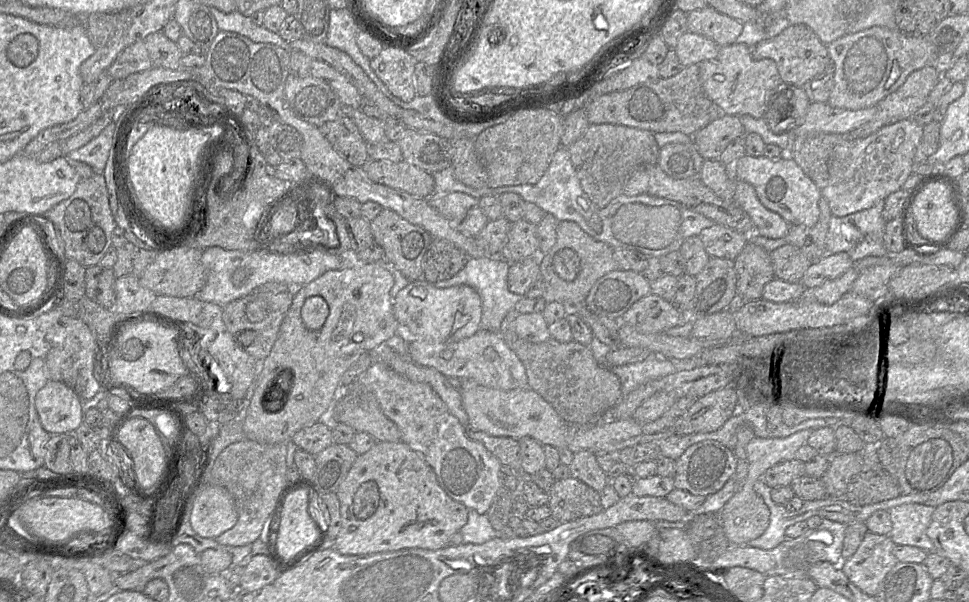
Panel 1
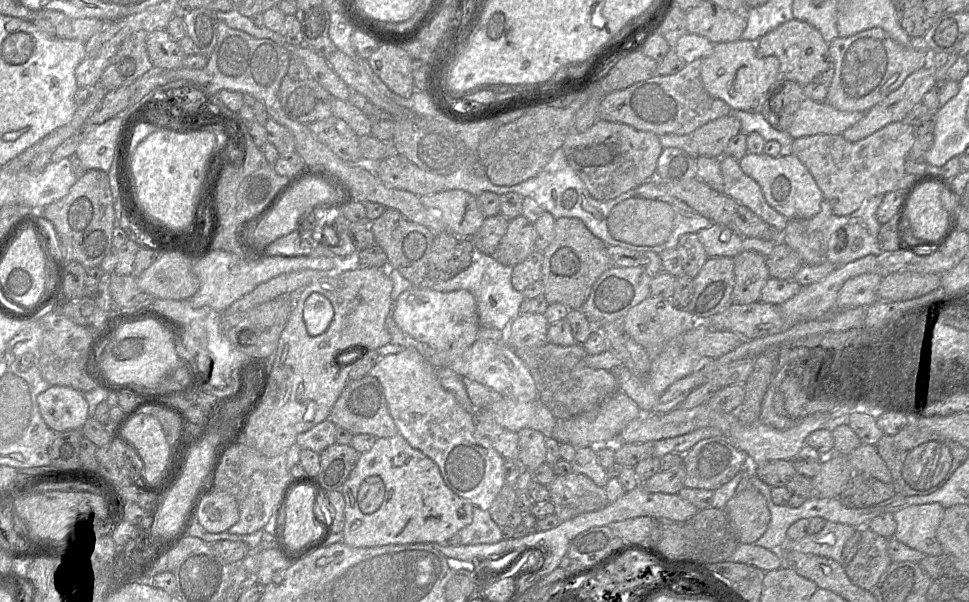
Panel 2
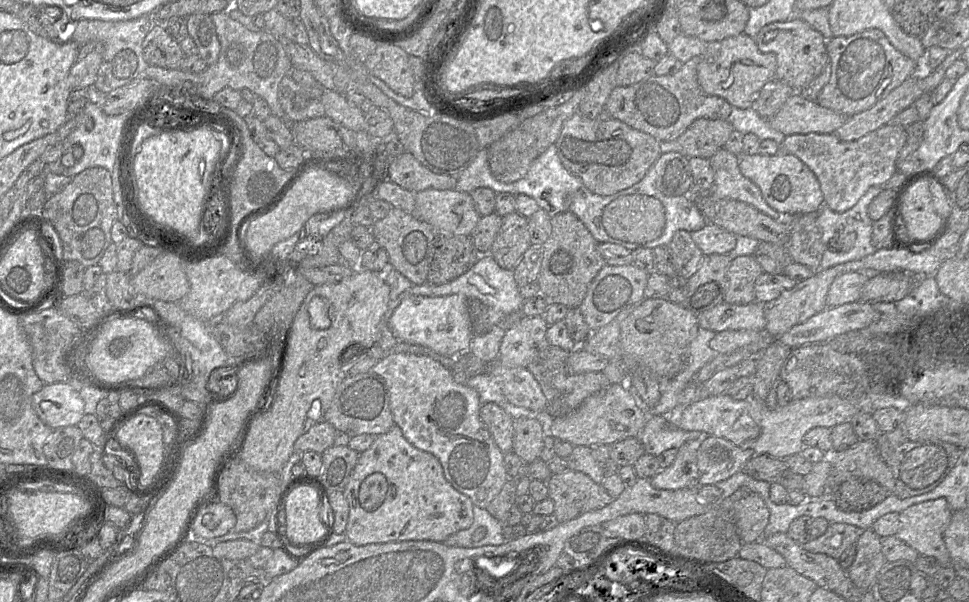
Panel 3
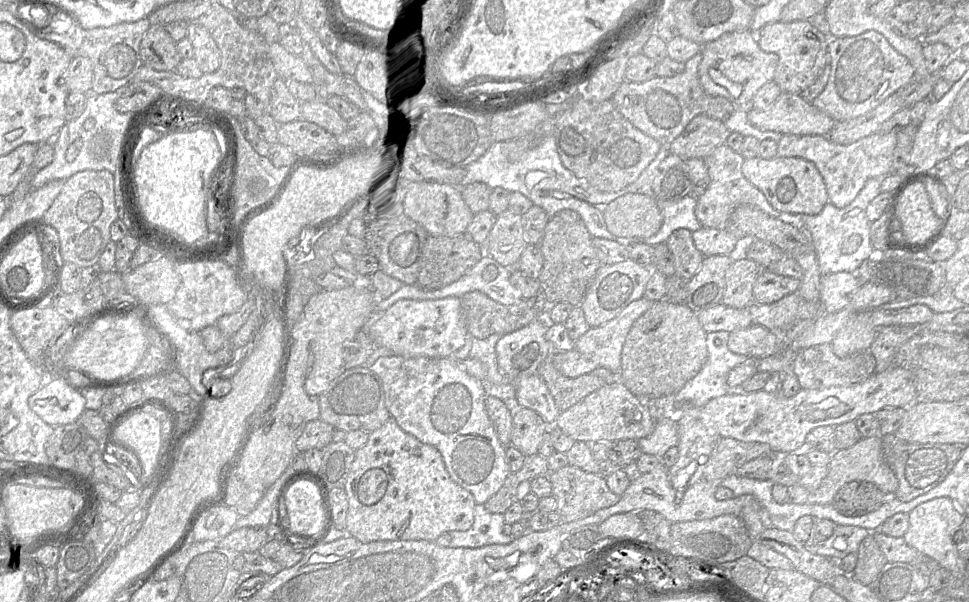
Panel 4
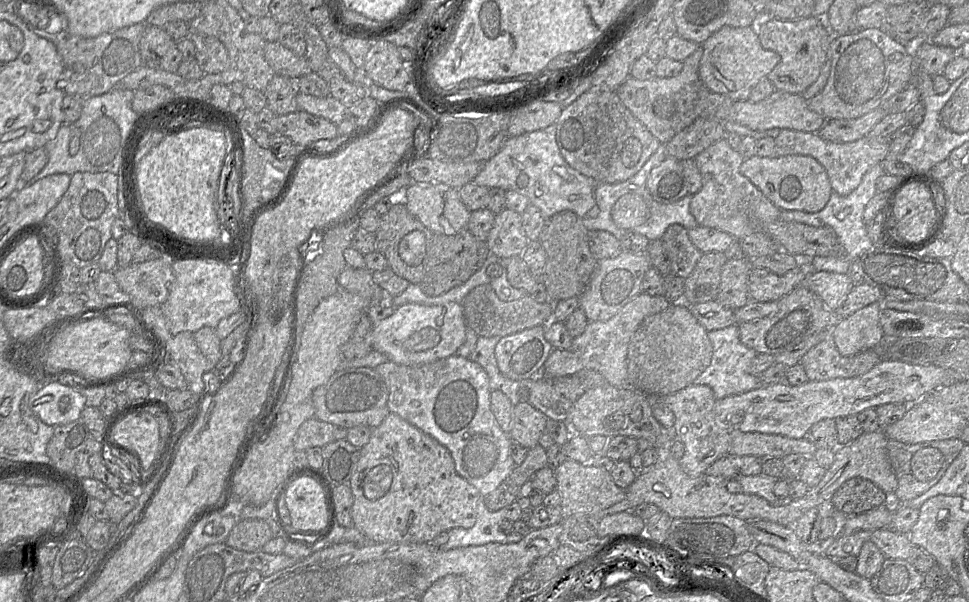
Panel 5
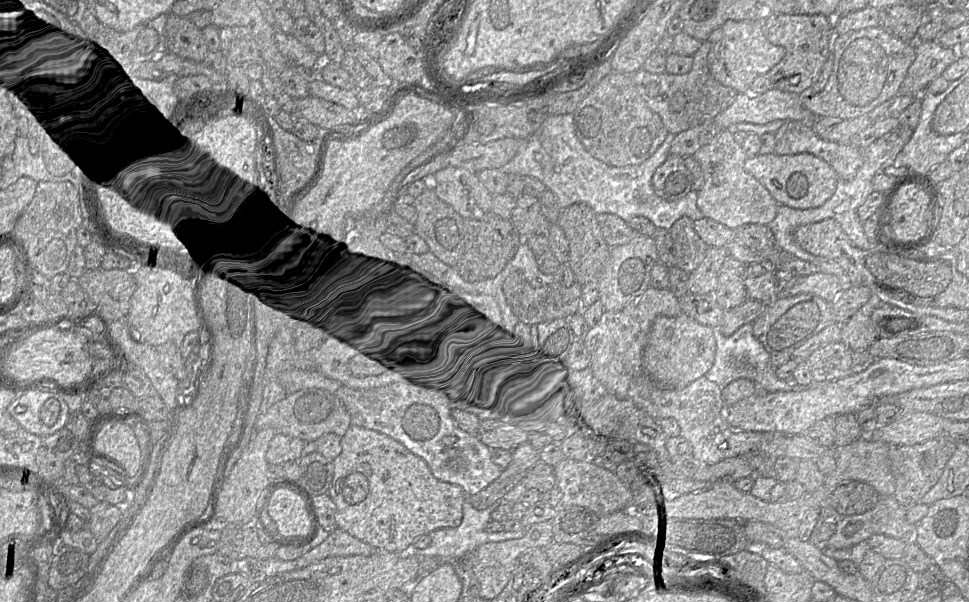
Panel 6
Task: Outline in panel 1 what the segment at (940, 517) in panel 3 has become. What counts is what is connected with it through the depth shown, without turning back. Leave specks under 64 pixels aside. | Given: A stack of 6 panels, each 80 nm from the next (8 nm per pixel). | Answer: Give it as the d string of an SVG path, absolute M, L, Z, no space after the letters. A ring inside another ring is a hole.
M918 503L902 504L891 508L888 511L892 522L889 536L894 544L915 546L928 553L935 551L927 535L934 508Z

